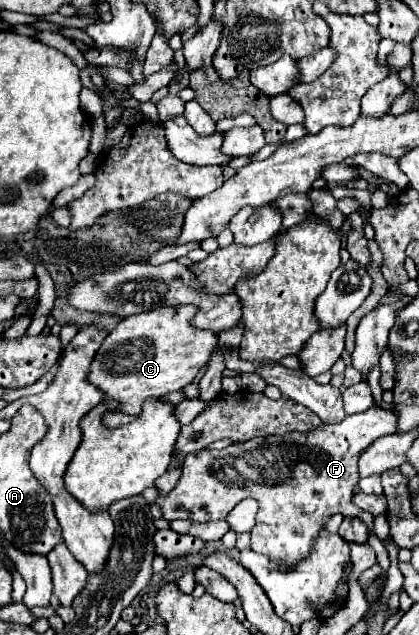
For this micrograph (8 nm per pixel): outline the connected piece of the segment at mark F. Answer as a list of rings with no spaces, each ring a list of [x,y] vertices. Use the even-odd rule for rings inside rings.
[[[372,406],[368,408],[368,412],[360,412],[360,414],[352,414],[352,416],[346,416],[344,422],[340,424],[322,424],[318,426],[314,432],[288,432],[288,434],[280,434],[280,436],[266,436],[266,438],[256,438],[256,440],[248,440],[244,444],[234,444],[234,446],[228,446],[224,450],[200,450],[200,452],[194,452],[194,454],[188,454],[186,460],[184,460],[184,468],[182,468],[182,476],[176,484],[176,488],[168,494],[168,496],[158,496],[158,504],[162,508],[162,514],[166,520],[176,520],[176,518],[184,518],[184,520],[194,520],[194,522],[212,522],[212,520],[222,520],[226,518],[226,514],[244,498],[256,498],[260,508],[258,508],[258,514],[256,514],[256,526],[252,528],[250,534],[250,548],[254,552],[260,552],[260,554],[266,554],[266,556],[272,556],[276,560],[284,560],[288,564],[292,564],[292,560],[302,560],[306,554],[308,554],[308,548],[312,546],[312,536],[316,536],[316,524],[320,524],[320,520],[324,520],[324,516],[334,516],[334,514],[344,514],[344,516],[352,516],[352,518],[358,518],[366,524],[368,528],[368,534],[372,534],[374,530],[374,516],[370,516],[368,512],[360,510],[354,502],[352,502],[352,496],[356,494],[356,486],[358,486],[358,480],[360,480],[360,474],[358,474],[358,454],[364,452],[374,440],[378,440],[380,436],[384,434],[394,434],[398,430],[398,414],[394,410],[382,410],[378,406]]]

